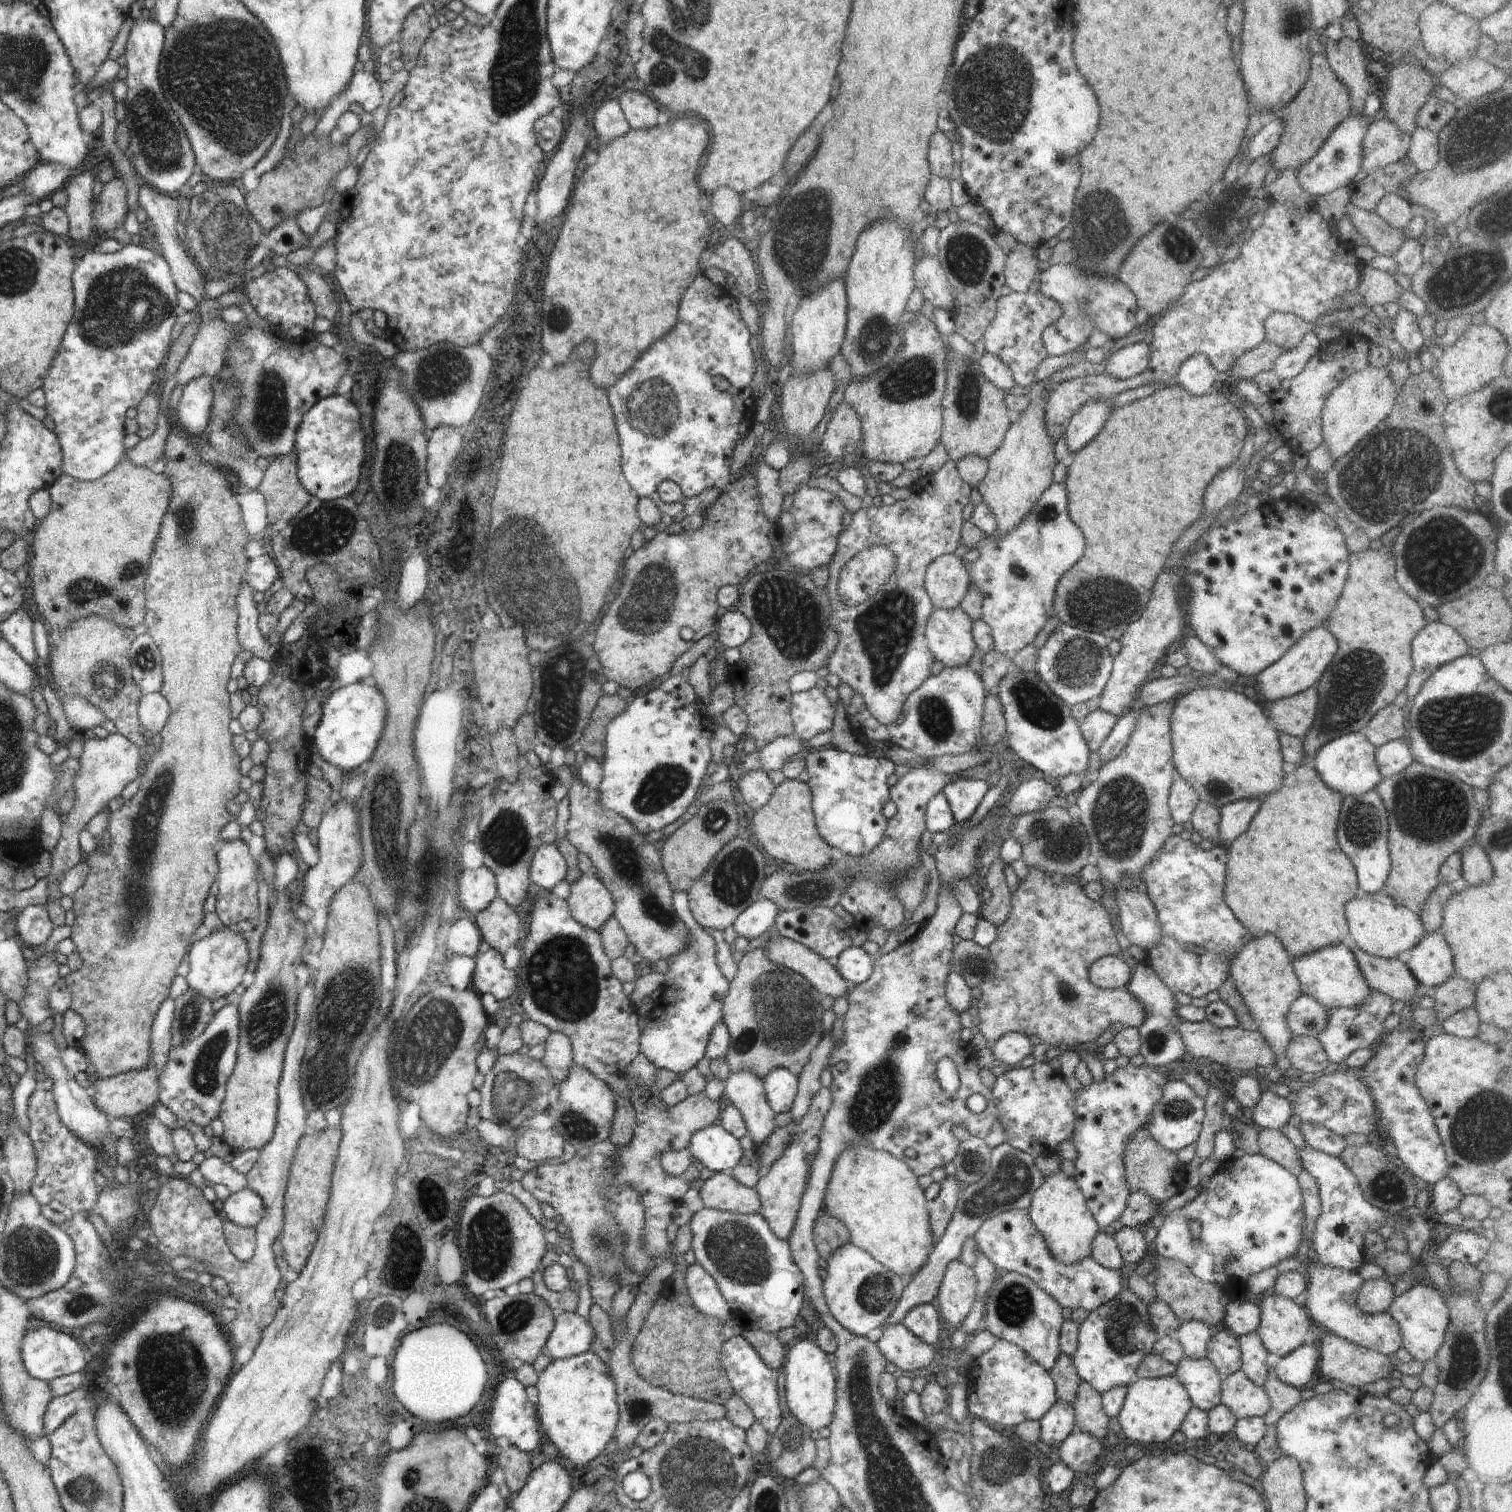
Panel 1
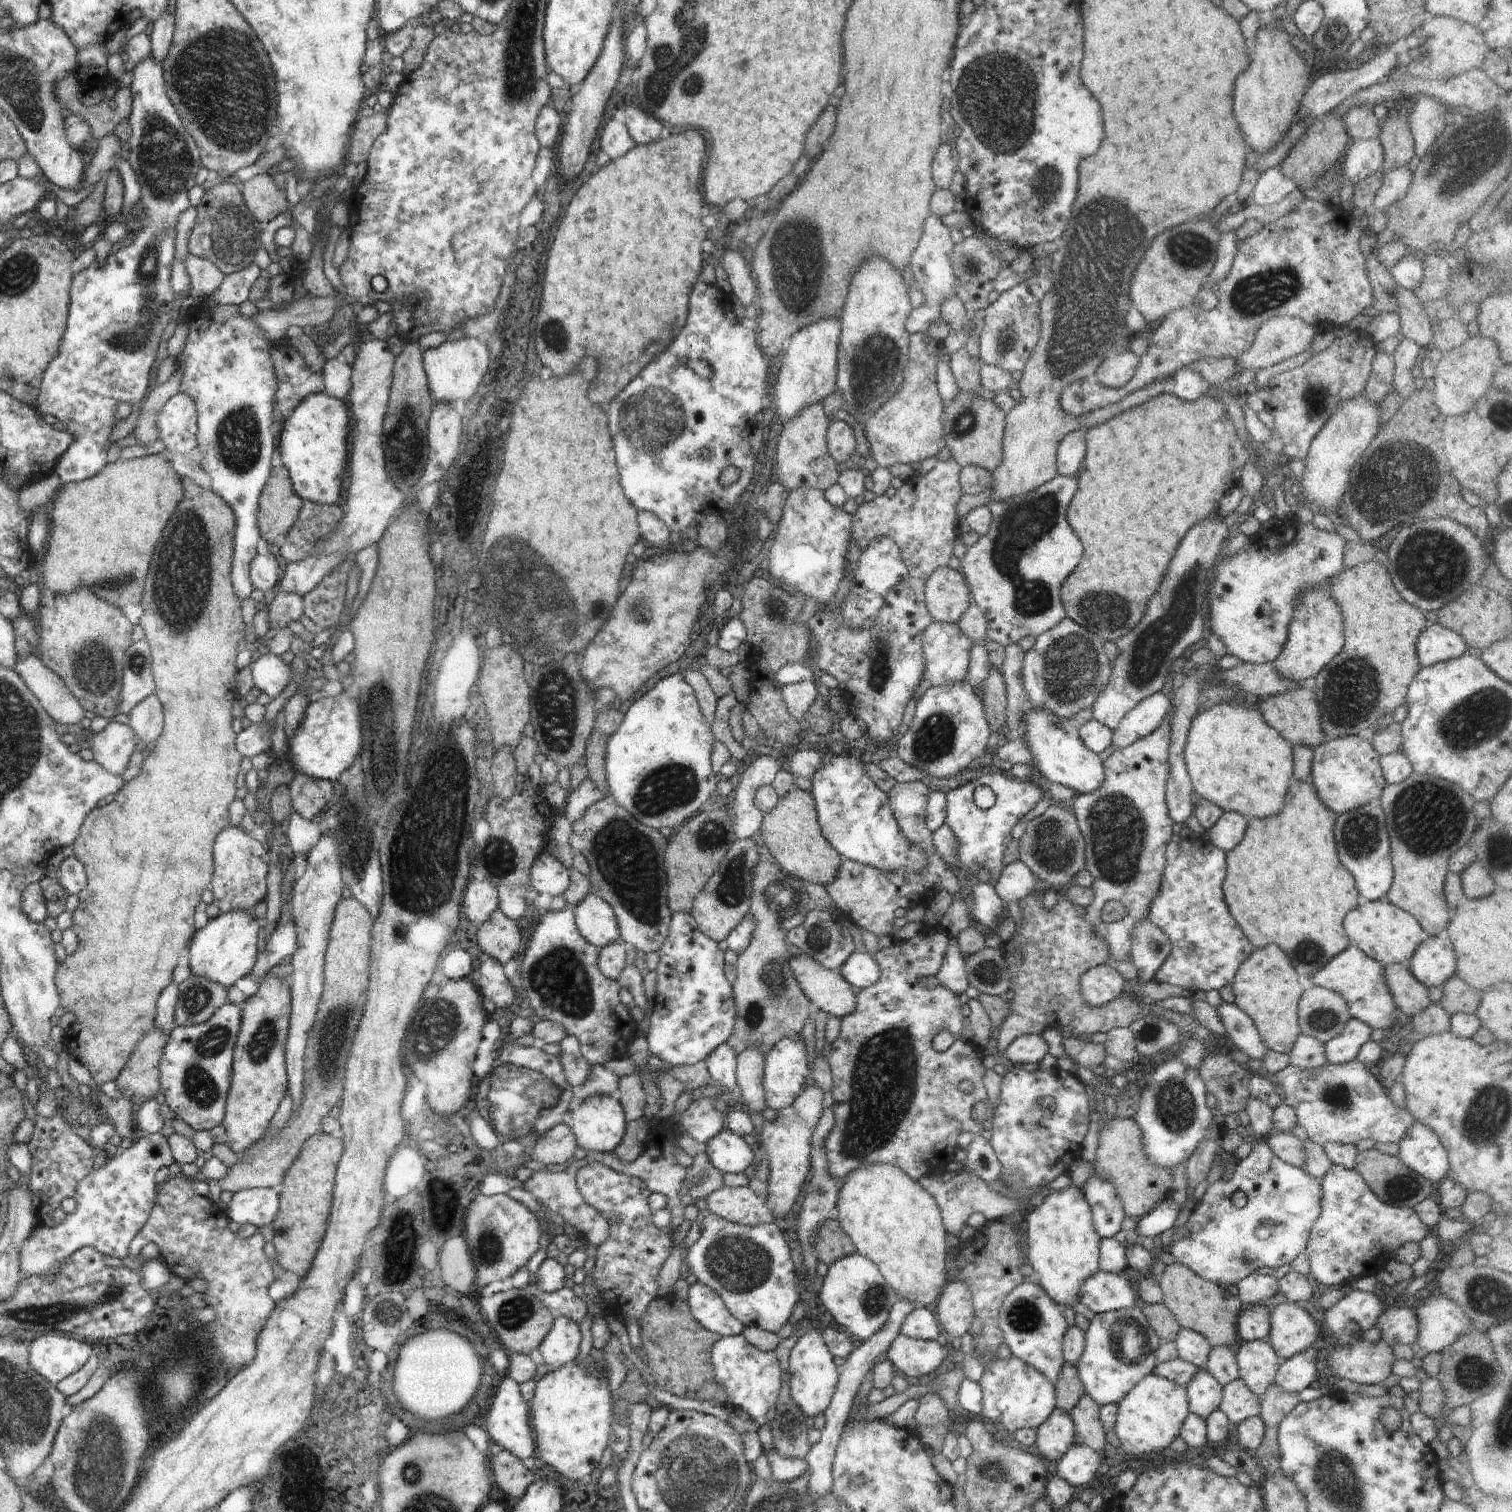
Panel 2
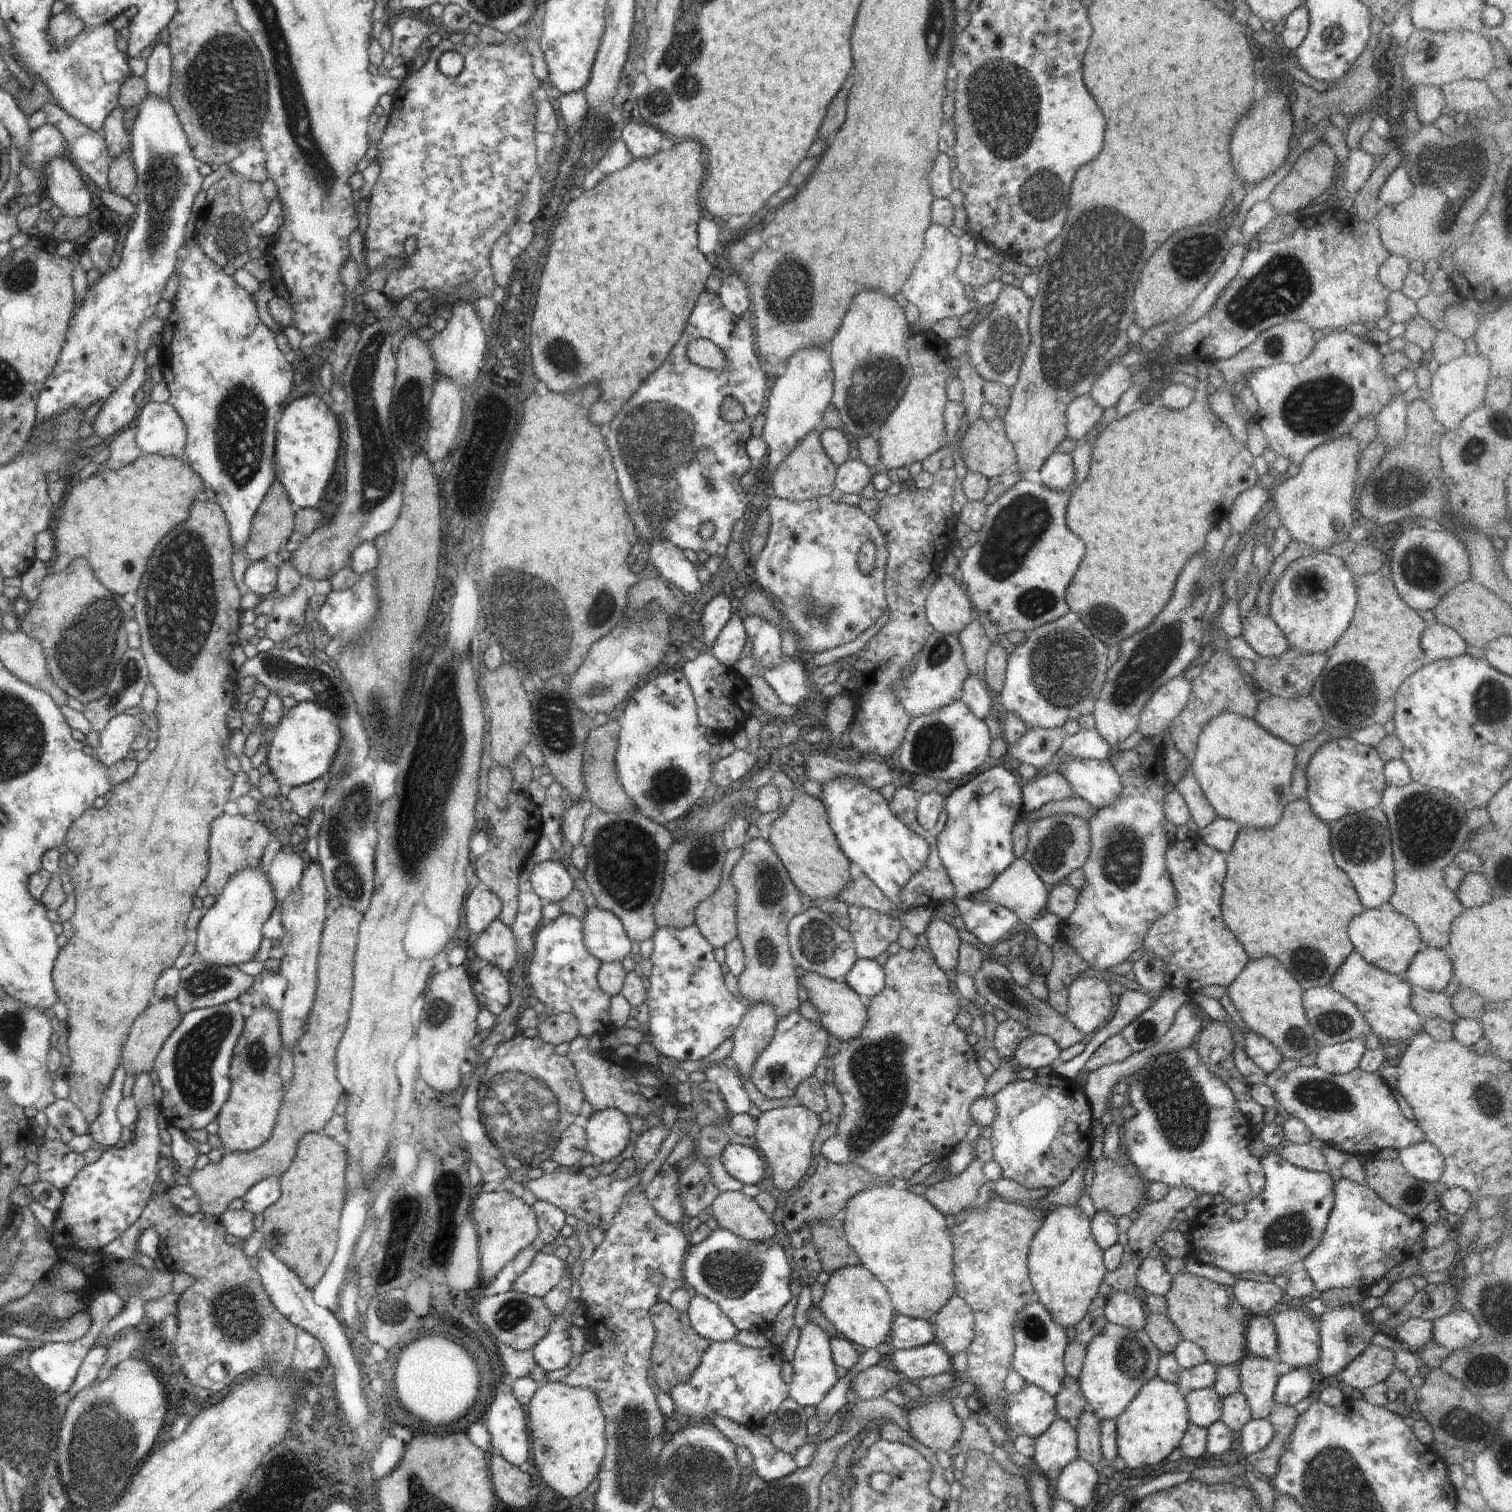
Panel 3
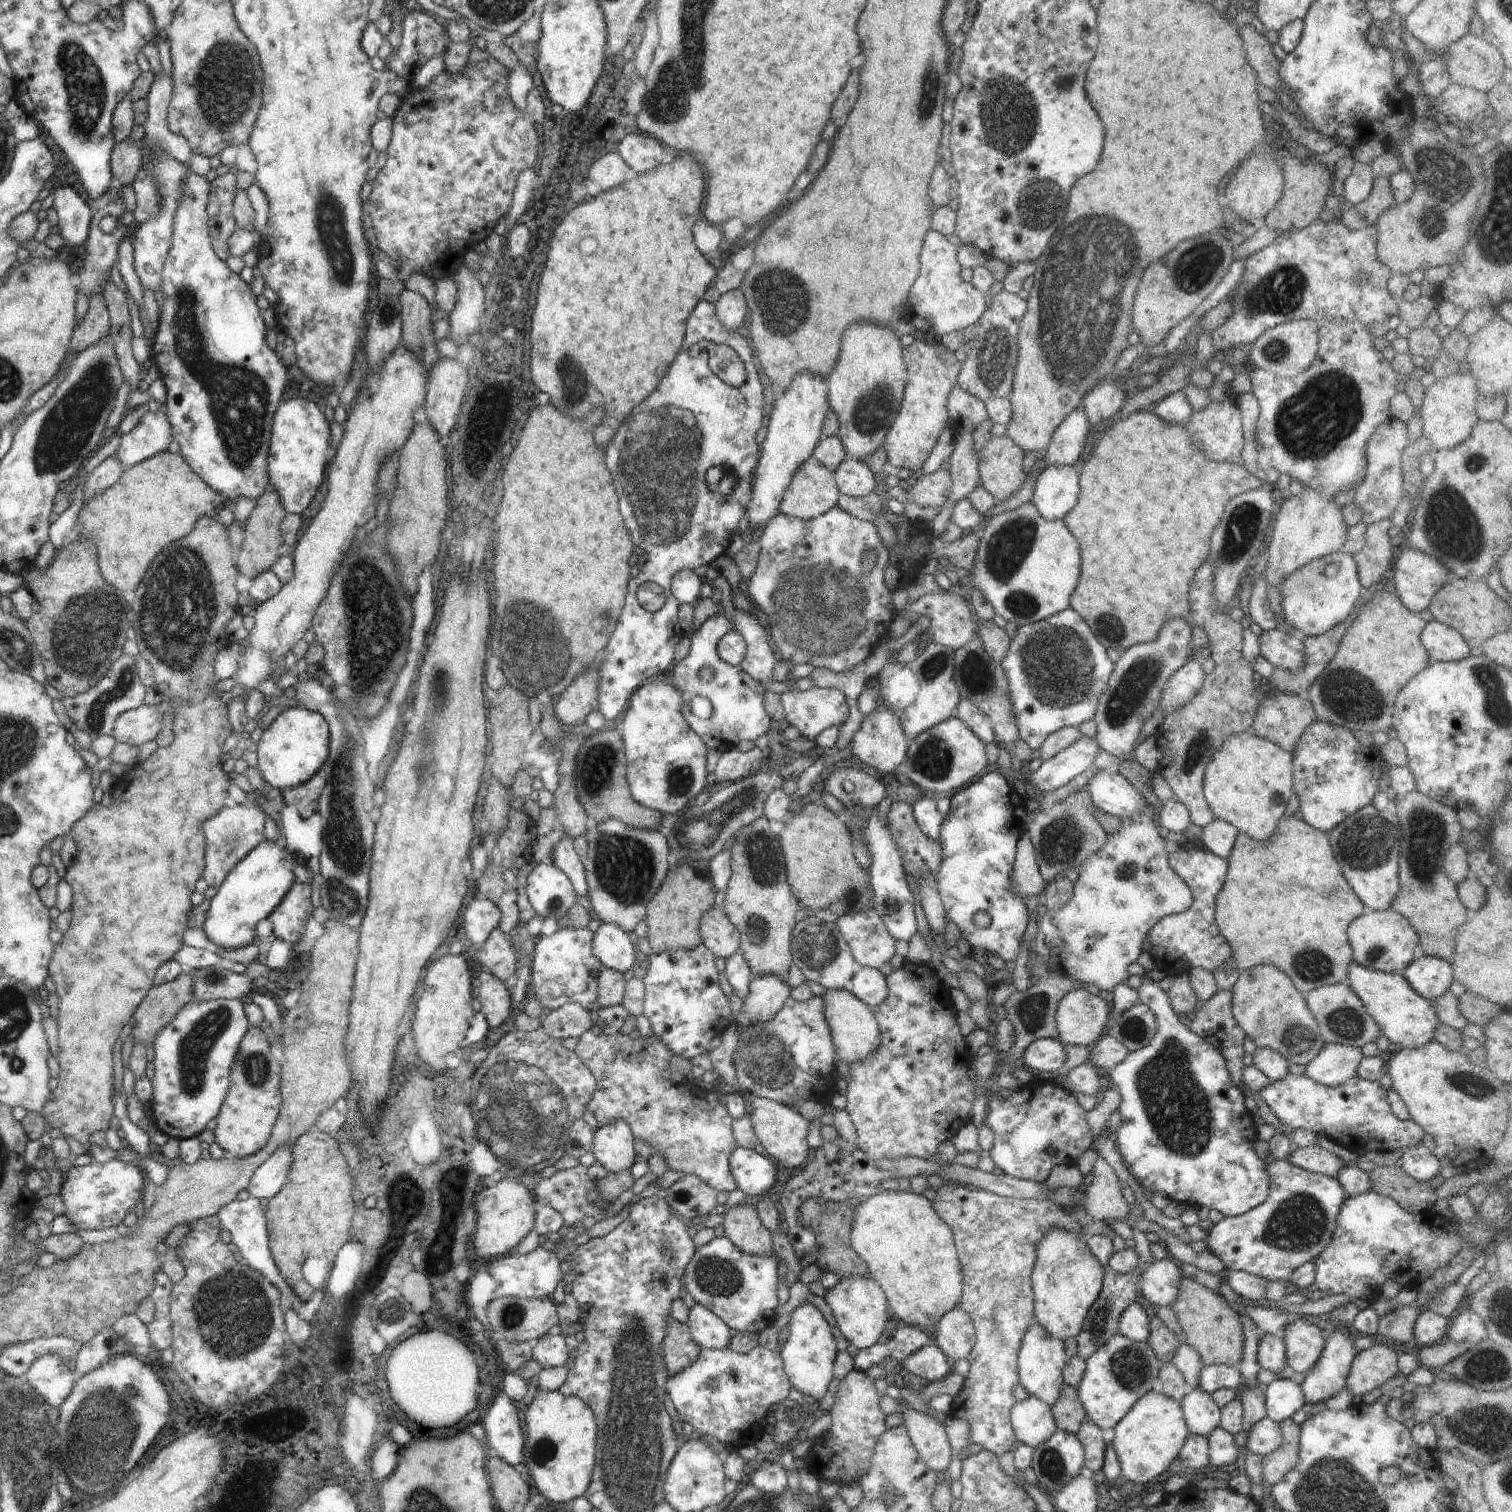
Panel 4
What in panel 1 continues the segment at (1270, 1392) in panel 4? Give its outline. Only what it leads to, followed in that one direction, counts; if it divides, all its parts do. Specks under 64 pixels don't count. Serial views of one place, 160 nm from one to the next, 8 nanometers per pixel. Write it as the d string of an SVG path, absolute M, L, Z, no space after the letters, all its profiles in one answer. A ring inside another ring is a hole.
M1302 1345L1290 1354L1278 1360L1273 1369L1277 1377L1286 1384L1296 1388L1302 1388L1310 1382L1316 1366L1319 1365L1319 1352L1317 1345Z

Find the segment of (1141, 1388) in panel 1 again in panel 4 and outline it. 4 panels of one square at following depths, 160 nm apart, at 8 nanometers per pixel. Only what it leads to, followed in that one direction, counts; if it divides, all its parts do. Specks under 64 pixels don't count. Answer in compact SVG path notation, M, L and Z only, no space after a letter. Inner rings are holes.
M1161 1392L1144 1394L1135 1406L1114 1426L1114 1440L1110 1446L1120 1464L1121 1477L1138 1484L1147 1483L1169 1469L1184 1446L1190 1432L1184 1422L1180 1403Z

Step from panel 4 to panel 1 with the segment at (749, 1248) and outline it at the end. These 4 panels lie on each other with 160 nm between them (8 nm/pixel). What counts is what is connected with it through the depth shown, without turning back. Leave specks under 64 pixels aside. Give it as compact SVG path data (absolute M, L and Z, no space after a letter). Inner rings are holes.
M715 1172L699 1190L704 1206L736 1214L758 1213L760 1197L755 1189L740 1184L729 1172Z

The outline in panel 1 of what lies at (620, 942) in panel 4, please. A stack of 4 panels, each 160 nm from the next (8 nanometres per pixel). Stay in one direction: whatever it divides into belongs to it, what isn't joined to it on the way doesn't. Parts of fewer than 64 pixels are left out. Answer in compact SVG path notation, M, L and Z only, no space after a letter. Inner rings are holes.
M583 874L576 879L565 901L572 918L597 931L613 915L615 909L612 895L596 875Z

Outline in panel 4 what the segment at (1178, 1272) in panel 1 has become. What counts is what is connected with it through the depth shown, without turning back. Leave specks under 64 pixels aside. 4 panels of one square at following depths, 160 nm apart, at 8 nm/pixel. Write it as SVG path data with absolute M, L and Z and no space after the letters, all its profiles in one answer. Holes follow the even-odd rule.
M1188 1276L1180 1280L1178 1290L1180 1290L1178 1300L1170 1308L1176 1314L1178 1324L1186 1334L1186 1344L1198 1352L1204 1366L1239 1367L1245 1342L1239 1314L1223 1296L1205 1288Z

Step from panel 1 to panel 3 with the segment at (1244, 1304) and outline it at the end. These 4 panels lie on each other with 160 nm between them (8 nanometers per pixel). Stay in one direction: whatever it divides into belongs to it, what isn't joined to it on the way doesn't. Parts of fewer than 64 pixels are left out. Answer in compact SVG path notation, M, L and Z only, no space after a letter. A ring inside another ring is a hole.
M1249 1316L1245 1339L1247 1352L1257 1357L1271 1359L1277 1353L1277 1334L1271 1316Z

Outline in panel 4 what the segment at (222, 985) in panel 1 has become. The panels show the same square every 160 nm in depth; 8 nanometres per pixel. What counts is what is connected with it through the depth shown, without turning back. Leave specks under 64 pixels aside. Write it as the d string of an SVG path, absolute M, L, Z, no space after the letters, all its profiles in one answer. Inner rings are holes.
M283 838L262 840L248 856L240 860L232 868L216 896L211 899L203 927L210 941L215 946L228 948L228 950L249 946L257 941L256 925L258 922L270 917L270 914L286 897L292 884L297 882L293 874L296 862L298 862L297 856L288 852Z

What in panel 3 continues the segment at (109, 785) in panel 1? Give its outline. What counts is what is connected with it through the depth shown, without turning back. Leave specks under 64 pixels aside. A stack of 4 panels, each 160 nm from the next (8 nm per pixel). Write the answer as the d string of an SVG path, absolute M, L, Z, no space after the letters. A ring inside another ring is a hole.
M120 714L112 718L106 725L106 728L102 732L99 732L99 746L94 749L95 756L98 756L97 760L100 761L105 767L112 766L116 762L120 762L122 758L126 757L126 754L130 752L130 748L134 739L140 734L146 734L146 727L144 725L145 717L132 716Z

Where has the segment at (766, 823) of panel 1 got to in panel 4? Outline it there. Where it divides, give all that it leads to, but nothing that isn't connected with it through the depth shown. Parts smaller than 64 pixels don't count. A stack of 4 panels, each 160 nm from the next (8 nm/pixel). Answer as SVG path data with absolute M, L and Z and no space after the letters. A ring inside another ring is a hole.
M809 803L785 825L779 838L787 882L792 894L806 909L825 909L844 916L873 908L870 872L858 864L850 830L841 815L834 814L820 804Z

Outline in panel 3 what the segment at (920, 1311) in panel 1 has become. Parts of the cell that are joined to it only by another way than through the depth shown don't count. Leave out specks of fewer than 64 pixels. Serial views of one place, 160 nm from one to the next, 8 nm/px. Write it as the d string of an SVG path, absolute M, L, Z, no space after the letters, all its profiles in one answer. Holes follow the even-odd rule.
M896 1314L891 1324L892 1350L909 1349L934 1340L932 1322Z

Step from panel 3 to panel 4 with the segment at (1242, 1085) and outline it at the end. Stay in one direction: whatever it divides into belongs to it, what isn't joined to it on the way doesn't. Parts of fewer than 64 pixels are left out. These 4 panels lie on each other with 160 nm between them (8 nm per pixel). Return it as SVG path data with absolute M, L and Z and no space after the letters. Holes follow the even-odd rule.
M1217 990L1216 994L1206 1000L1206 1002L1199 1001L1194 1008L1194 1012L1189 1016L1189 1019L1192 1021L1190 1024L1190 1031L1194 1034L1201 1035L1203 1040L1206 1040L1212 1048L1216 1048L1217 1052L1221 1053L1221 1056L1224 1058L1226 1069L1232 1078L1232 1082L1240 1084L1240 1081L1243 1080L1243 1045L1245 1034L1237 1026L1236 1020L1232 1016L1231 1010L1231 990Z

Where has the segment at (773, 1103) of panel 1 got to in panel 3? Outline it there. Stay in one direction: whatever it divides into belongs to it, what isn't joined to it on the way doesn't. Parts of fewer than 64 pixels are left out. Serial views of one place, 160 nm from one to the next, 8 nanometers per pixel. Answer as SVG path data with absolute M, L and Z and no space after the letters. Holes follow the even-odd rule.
M800 1012L790 1013L787 1017L777 1022L772 1042L766 1047L766 1050L759 1055L753 1068L751 1083L766 1097L775 1101L789 1099L795 1096L795 1090L798 1085L806 1078L814 1076L818 1062L825 1057L826 1049L829 1043L829 1034L822 1024L817 1025L807 1018L804 1018Z

